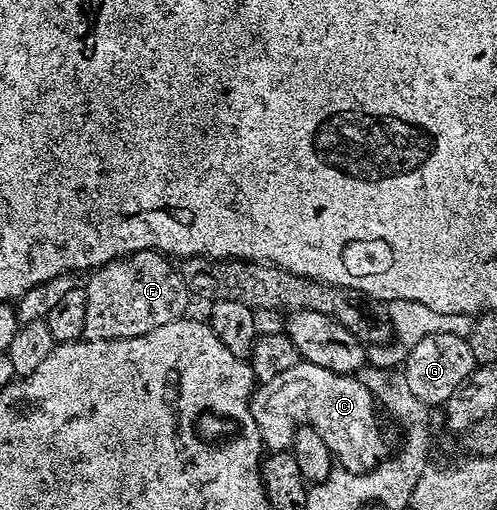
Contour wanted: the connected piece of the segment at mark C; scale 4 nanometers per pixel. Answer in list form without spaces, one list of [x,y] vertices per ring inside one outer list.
[[[302,361],[291,365],[291,369],[286,369],[284,373],[279,373],[279,377],[260,384],[249,399],[249,408],[266,452],[290,450],[298,427],[310,427],[319,433],[319,437],[323,437],[323,441],[327,441],[327,449],[333,454],[334,460],[355,474],[370,473],[386,458],[385,435],[377,420],[379,404],[356,374],[340,375],[331,369],[323,369],[323,365]]]

